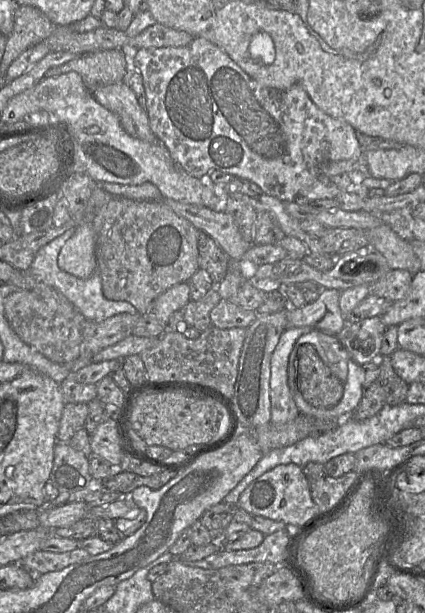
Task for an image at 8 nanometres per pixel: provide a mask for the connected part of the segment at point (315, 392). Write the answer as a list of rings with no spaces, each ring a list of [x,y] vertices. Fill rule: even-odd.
[[[299,345],[293,353],[295,384],[304,400],[318,408],[337,405],[343,397],[344,384],[315,349]]]

